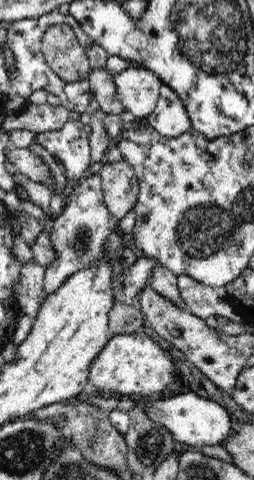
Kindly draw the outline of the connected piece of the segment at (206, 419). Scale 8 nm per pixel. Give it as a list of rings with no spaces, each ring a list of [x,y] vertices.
[[[178,394],[165,398],[162,396],[158,400],[138,400],[130,401],[127,396],[117,399],[120,405],[117,408],[122,408],[127,412],[133,408],[134,405],[141,406],[141,410],[150,421],[160,424],[166,428],[170,435],[182,444],[200,448],[202,446],[214,446],[220,444],[224,439],[230,436],[232,432],[232,422],[230,422],[230,414],[218,402],[207,400],[193,394]]]

